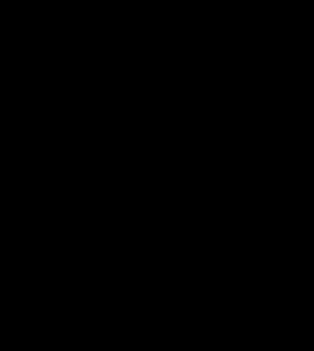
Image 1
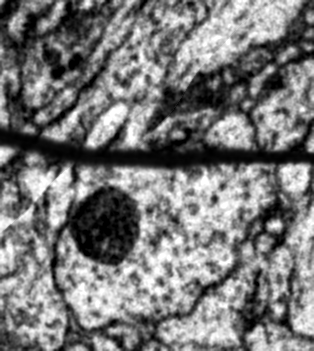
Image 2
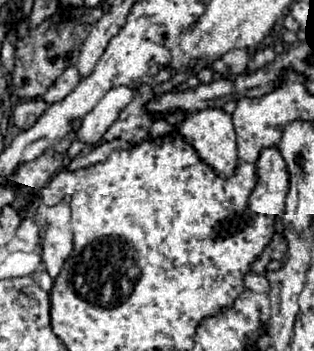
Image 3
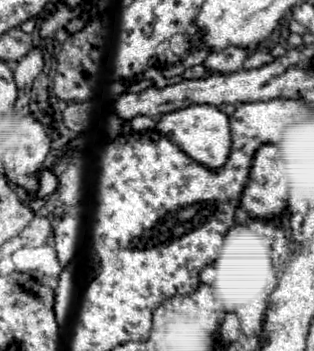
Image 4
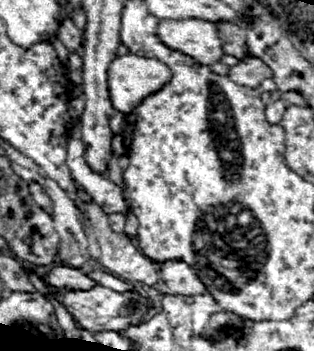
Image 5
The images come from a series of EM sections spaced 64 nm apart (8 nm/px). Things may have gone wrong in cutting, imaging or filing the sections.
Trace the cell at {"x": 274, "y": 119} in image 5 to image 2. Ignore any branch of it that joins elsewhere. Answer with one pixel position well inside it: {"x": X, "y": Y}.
{"x": 265, "y": 242}

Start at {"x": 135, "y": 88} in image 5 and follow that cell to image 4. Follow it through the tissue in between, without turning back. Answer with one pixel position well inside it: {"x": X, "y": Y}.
{"x": 198, "y": 130}

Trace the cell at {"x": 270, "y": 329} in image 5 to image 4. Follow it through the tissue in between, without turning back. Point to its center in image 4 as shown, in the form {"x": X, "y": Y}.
{"x": 23, "y": 347}

